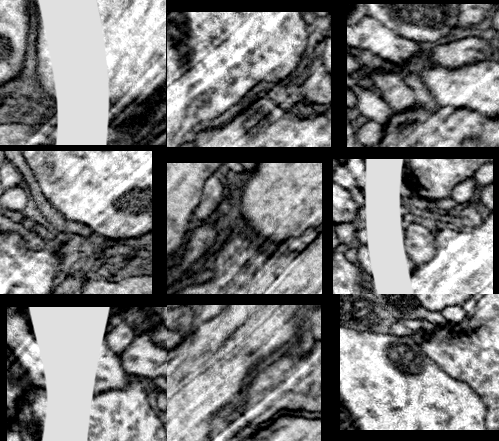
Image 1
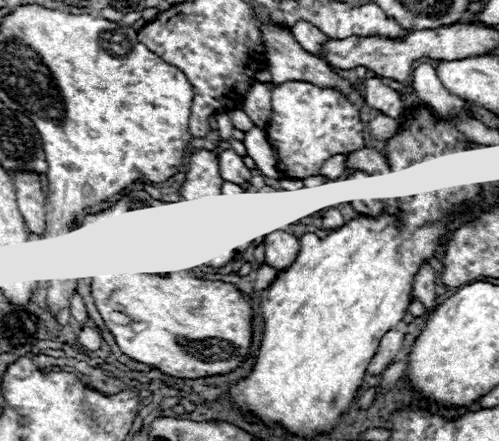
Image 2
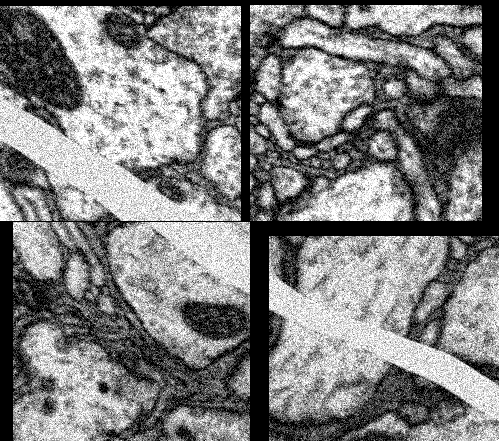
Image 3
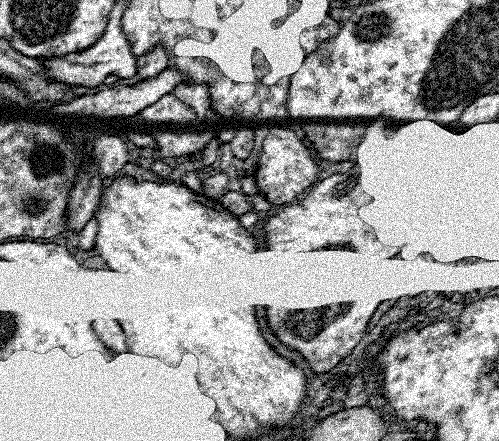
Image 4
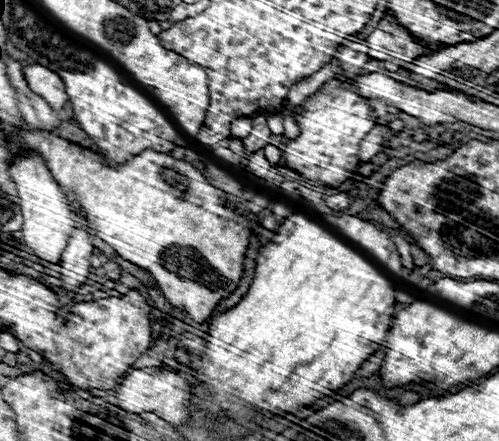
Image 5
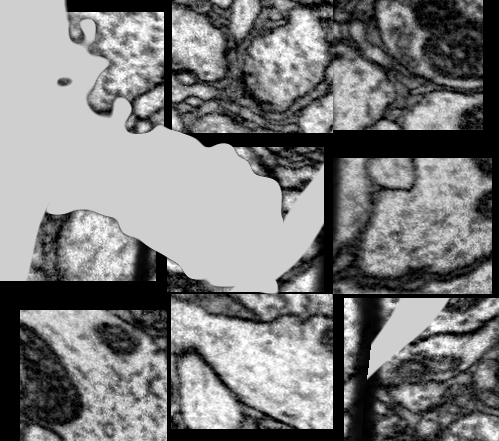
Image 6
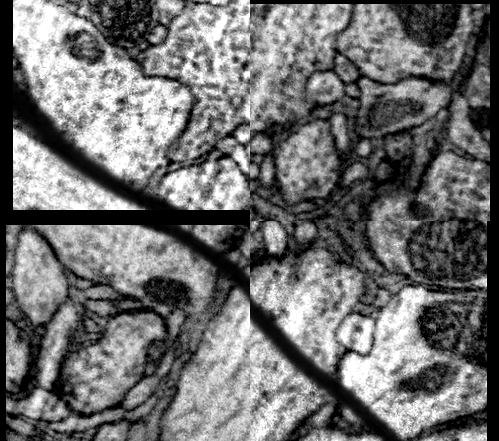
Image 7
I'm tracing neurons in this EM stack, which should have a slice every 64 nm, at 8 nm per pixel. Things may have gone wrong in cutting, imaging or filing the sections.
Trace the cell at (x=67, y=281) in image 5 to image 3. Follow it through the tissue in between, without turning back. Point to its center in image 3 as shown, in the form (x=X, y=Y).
(x=76, y=277)

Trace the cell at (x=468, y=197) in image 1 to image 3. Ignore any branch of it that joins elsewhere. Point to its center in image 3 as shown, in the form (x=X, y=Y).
(x=361, y=115)

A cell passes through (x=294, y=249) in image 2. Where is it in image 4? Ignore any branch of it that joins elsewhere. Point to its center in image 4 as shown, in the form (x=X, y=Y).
(x=213, y=186)

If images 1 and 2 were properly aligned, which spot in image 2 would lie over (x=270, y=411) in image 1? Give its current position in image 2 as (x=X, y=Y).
(x=472, y=275)

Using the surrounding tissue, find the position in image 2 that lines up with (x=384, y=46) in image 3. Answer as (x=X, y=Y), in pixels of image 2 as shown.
(x=373, y=86)

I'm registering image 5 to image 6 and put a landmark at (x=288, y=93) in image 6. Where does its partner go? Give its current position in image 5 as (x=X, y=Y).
(x=106, y=364)

